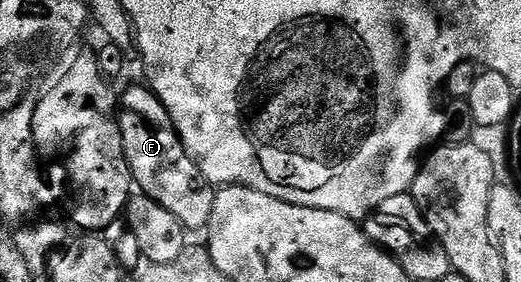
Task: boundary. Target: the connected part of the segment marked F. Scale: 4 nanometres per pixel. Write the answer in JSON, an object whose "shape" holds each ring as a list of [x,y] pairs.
{"shape":[[[129,88],[119,96],[119,119],[121,122],[121,133],[123,134],[123,150],[129,163],[129,173],[133,176],[133,183],[144,195],[151,197],[159,206],[171,210],[175,218],[187,230],[193,228],[208,229],[211,210],[215,206],[215,188],[209,183],[206,176],[201,173],[199,166],[187,154],[175,126],[171,122],[171,114],[167,110],[152,88]]]}

